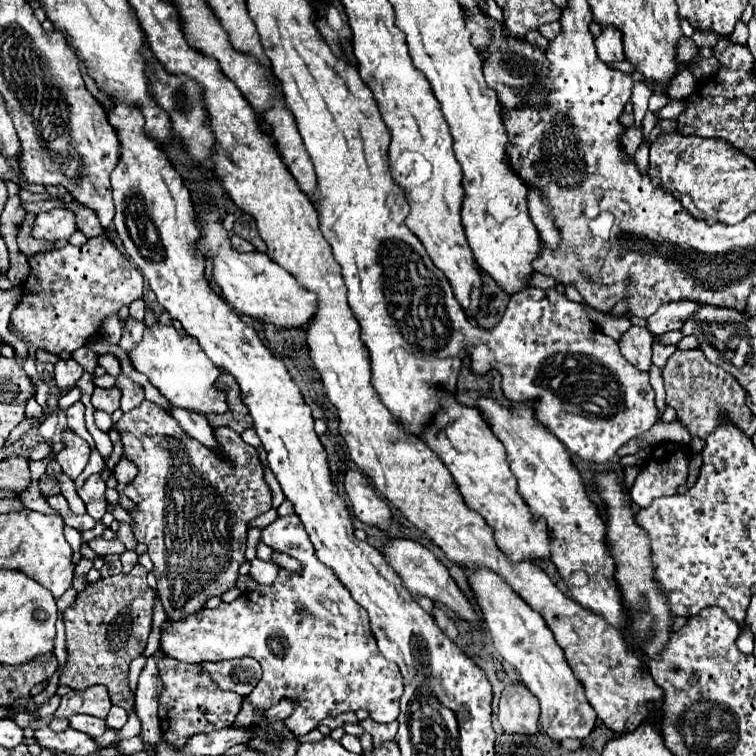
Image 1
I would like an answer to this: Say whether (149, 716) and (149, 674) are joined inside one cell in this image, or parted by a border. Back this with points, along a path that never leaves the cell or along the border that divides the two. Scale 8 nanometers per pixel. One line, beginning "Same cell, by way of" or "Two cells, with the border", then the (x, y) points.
Same cell, by way of (142, 695)

